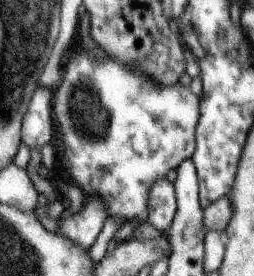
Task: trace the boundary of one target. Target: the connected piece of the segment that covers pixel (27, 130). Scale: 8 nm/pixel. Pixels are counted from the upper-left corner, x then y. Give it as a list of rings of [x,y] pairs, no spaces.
[[[37,86],[31,94],[23,118],[23,139],[29,149],[53,142],[52,91],[54,86]]]

